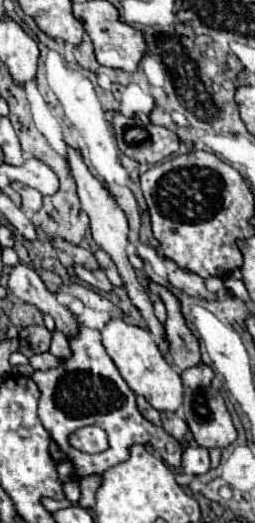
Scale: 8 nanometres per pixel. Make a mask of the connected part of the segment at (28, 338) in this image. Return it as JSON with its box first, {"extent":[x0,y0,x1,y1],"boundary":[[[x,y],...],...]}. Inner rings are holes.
{"extent":[19,325,51,355],"boundary":[[[31,325],[25,329],[19,329],[19,339],[25,343],[23,351],[31,355],[37,353],[45,353],[49,351],[49,343],[51,343],[51,331],[47,327],[39,327],[39,325]]]}

